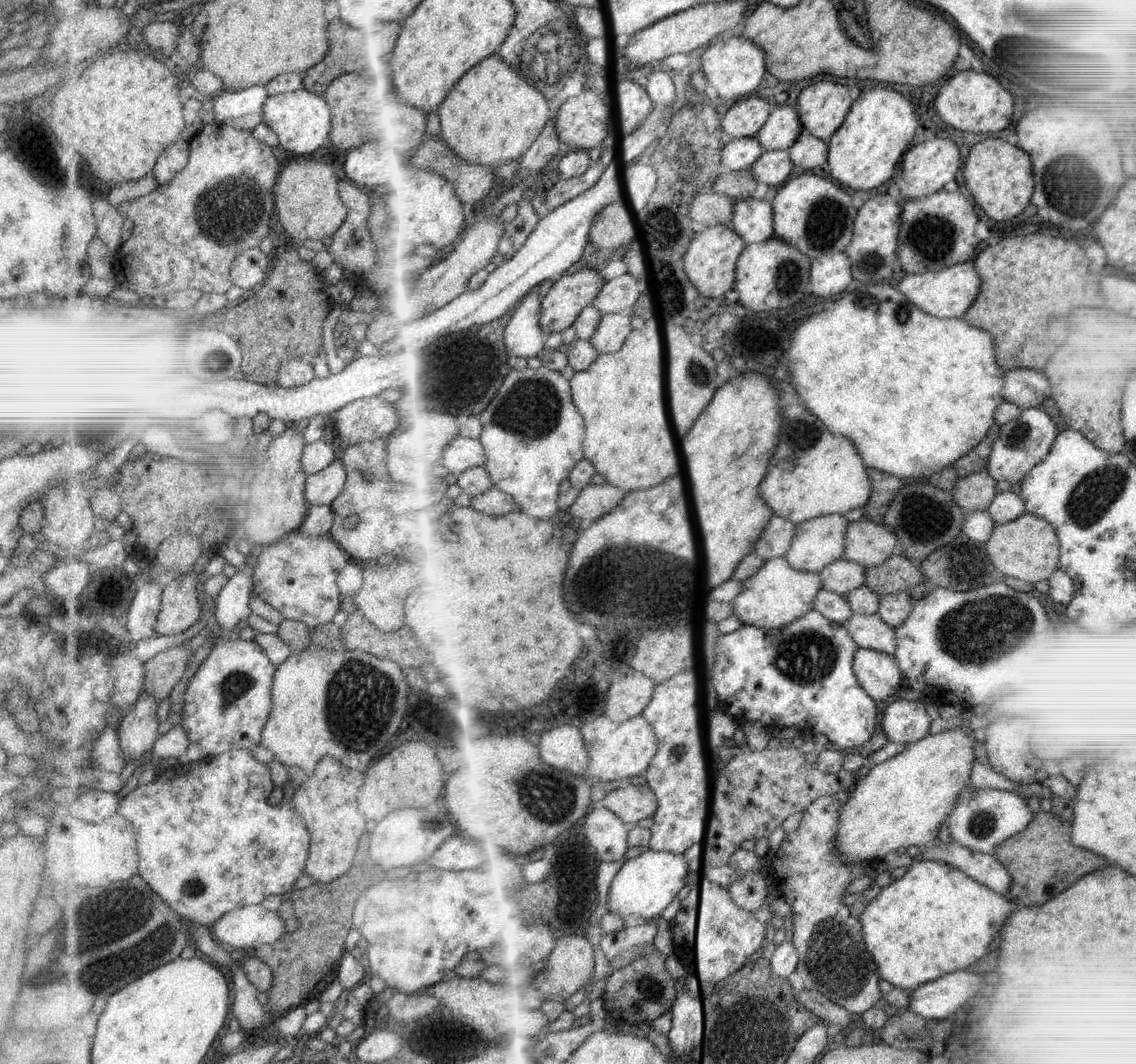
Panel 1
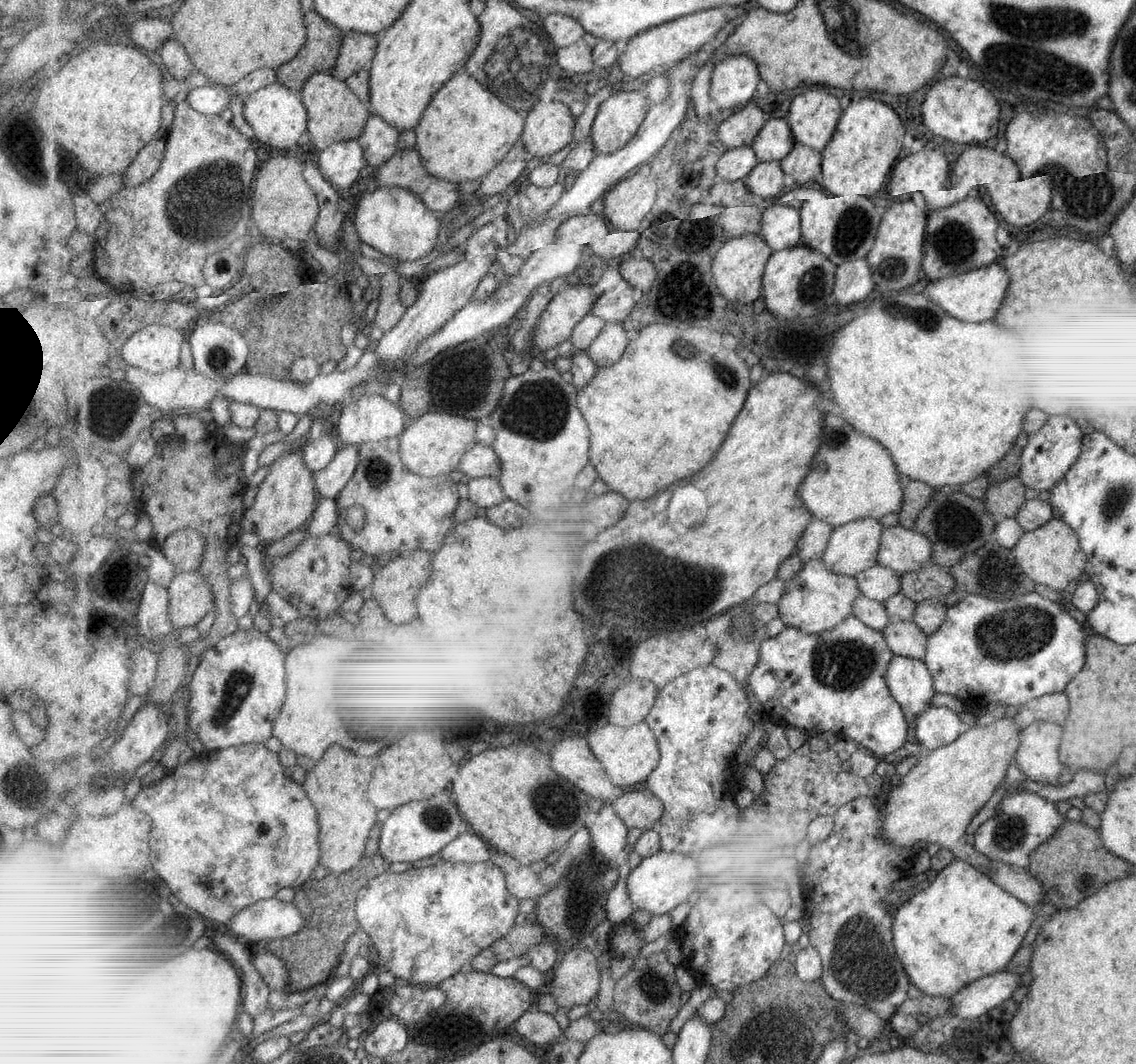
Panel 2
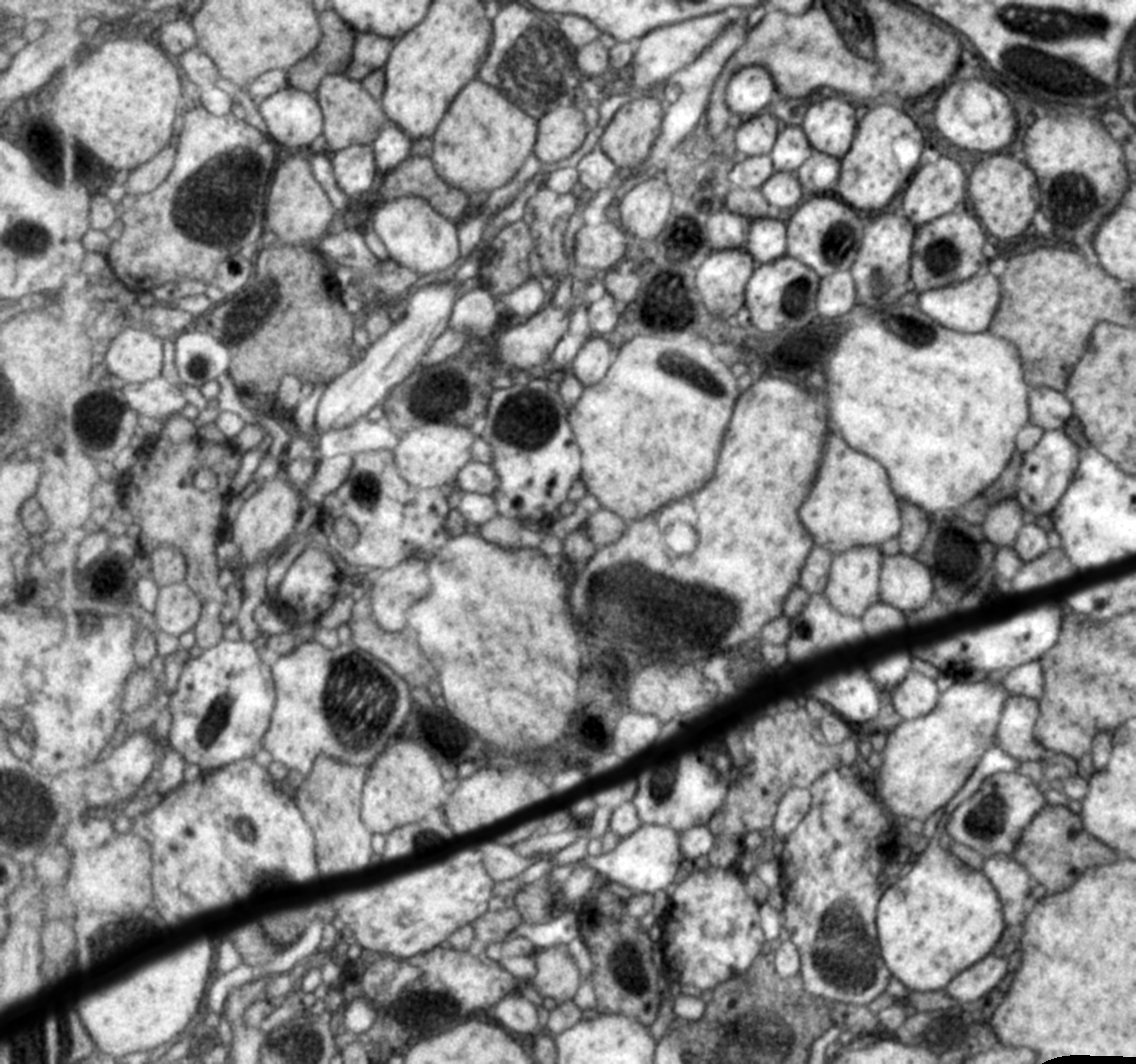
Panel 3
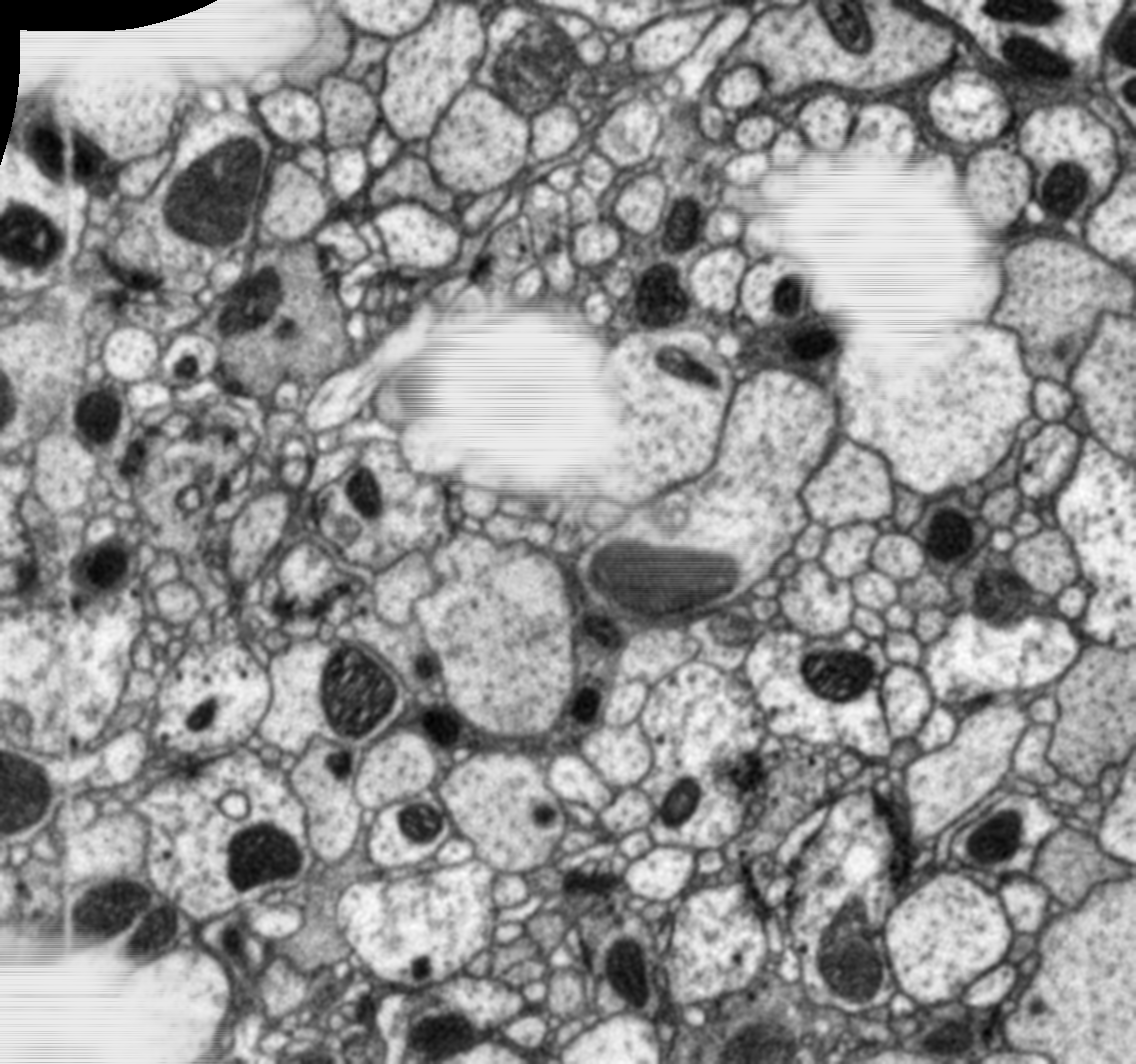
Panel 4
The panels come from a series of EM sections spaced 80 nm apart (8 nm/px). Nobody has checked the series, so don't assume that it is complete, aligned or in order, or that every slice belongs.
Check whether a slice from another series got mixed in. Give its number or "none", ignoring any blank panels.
none

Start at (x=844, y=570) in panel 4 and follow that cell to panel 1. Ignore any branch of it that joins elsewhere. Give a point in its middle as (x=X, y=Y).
(x=819, y=543)

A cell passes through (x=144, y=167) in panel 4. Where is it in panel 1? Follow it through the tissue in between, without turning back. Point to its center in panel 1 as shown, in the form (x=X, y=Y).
(x=176, y=157)

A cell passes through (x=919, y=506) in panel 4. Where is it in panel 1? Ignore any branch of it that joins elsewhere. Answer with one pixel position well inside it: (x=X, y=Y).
(x=883, y=486)

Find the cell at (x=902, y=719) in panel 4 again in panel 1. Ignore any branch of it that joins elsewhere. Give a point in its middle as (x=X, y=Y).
(x=878, y=673)

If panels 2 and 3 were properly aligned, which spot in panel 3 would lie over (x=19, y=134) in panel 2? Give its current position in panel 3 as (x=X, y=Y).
(x=36, y=134)

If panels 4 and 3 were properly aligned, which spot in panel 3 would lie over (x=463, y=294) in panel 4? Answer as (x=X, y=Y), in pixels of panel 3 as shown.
(x=466, y=302)

